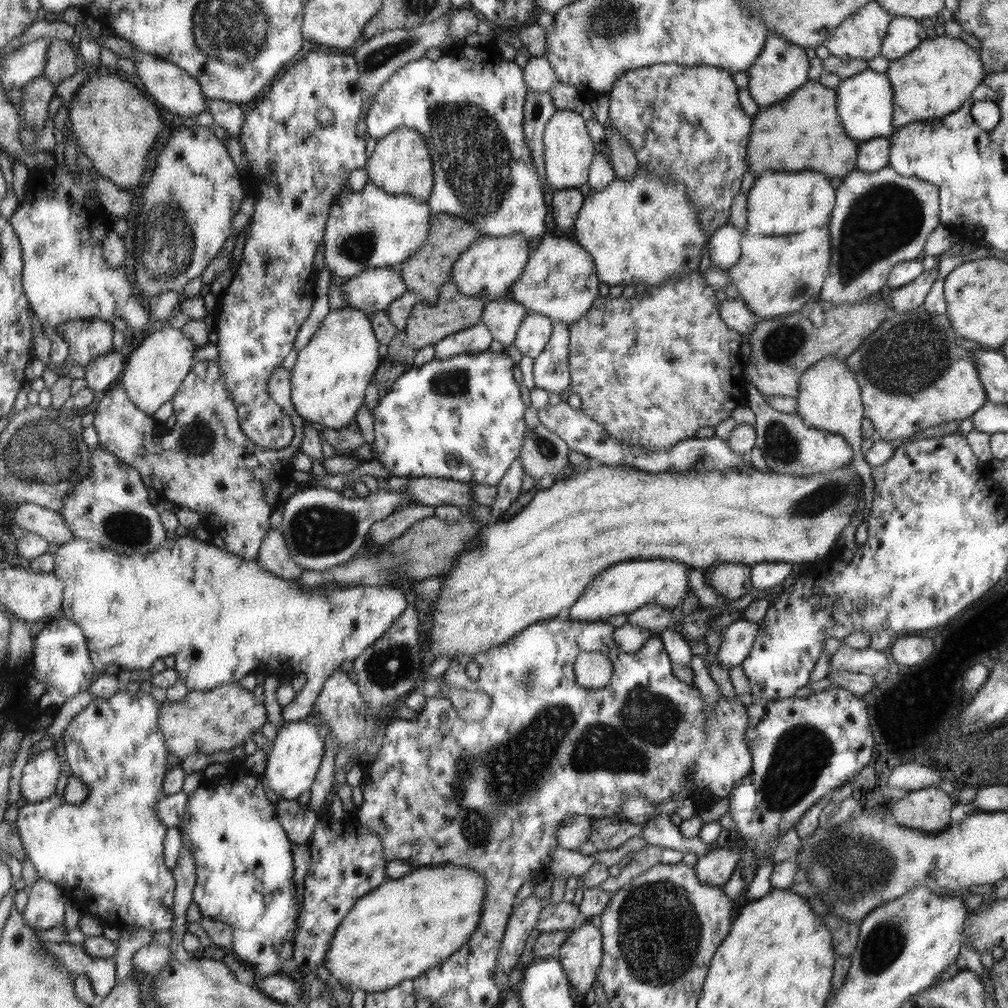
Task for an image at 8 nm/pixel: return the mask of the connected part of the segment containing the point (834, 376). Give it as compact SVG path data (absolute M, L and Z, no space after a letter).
M827 356L802 373L796 397L796 414L802 417L805 426L840 434L852 445L854 458L852 458L849 467L854 468L862 479L864 503L866 504L864 506L864 520L867 521L874 496L874 479L872 478L871 466L866 462L865 456L861 451L863 439L861 424L865 419L865 414L861 401L860 387L856 382L854 373L848 370L845 360L840 360L835 356Z

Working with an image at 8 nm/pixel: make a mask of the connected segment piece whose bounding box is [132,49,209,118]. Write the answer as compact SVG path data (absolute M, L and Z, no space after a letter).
M138 49L133 50L132 60L134 60L135 74L138 74L138 78L144 84L145 93L149 94L156 104L160 104L162 108L181 118L194 117L207 110L209 99L205 97L203 87L183 68Z

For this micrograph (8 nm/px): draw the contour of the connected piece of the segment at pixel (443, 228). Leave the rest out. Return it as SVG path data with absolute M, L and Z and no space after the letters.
M438 214L438 215L432 215L431 218L431 229L430 232L428 232L428 238L426 238L426 242L420 246L418 250L416 250L414 253L411 254L410 258L407 259L407 262L404 262L402 266L399 266L400 268L400 275L402 275L402 279L404 279L404 284L406 284L406 288L408 291L413 292L414 294L417 294L417 298L419 301L425 301L429 304L433 304L438 300L439 298L439 290L442 288L442 286L448 284L448 282L451 282L452 280L452 270L455 268L456 262L459 261L461 258L463 252L466 252L468 249L471 248L472 245L475 244L475 242L480 238L480 233L478 233L478 227L474 227L474 223L470 223L468 221L464 221L463 219L458 219L458 217L451 216L450 214Z

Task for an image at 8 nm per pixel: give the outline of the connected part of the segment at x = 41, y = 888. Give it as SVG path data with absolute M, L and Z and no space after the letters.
M40 878L26 889L29 901L22 915L27 925L44 930L63 926L67 894L56 883Z

